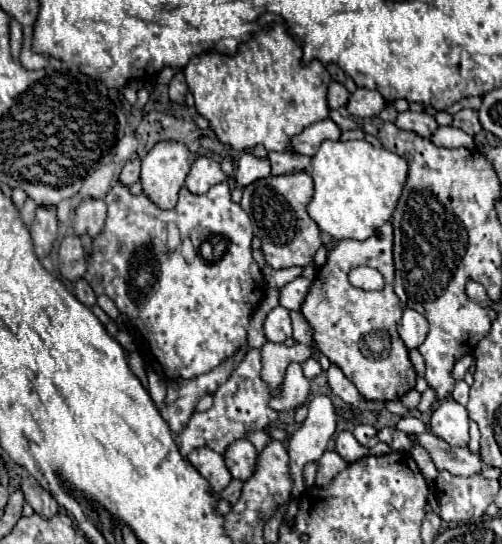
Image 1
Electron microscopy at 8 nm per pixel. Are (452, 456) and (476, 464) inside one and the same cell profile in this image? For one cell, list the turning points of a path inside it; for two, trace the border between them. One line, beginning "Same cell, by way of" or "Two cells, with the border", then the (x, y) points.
Same cell, by way of (472, 461)

